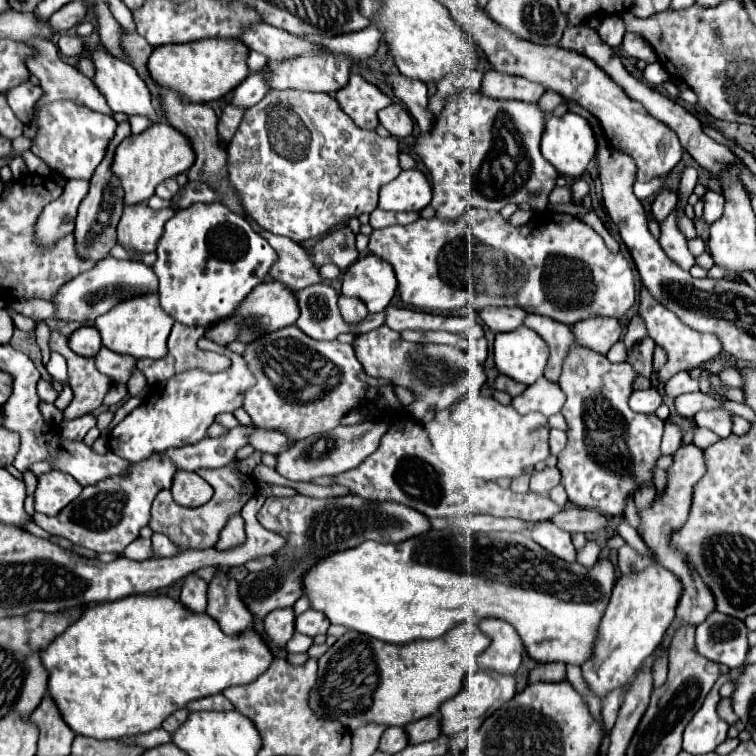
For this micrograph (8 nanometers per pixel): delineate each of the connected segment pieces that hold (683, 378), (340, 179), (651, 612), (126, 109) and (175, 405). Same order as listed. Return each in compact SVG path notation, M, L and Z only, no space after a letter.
M678 372L676 376L672 376L668 382L666 382L666 394L676 398L684 392L696 392L698 390L698 380L692 380L688 372Z
M270 90L264 100L246 110L228 152L228 178L244 210L264 230L304 242L326 234L336 224L372 212L378 206L380 186L400 174L398 142L358 128L338 106L334 96L300 90Z
M660 564L632 574L622 574L614 586L610 604L600 622L600 636L594 646L594 660L582 666L588 686L600 698L612 688L620 688L632 680L642 662L656 650L676 616L676 606L682 596L680 580Z
M96 50L92 56L90 56L96 64L96 76L94 76L94 84L98 86L98 90L106 96L106 102L108 106L114 110L114 112L122 112L122 114L128 114L128 116L146 116L150 122L158 122L158 112L156 108L152 106L152 96L150 96L150 90L148 86L144 84L144 80L138 76L138 72L128 64L128 62L122 62L122 60L116 60L114 56L106 54L104 50Z
M200 338L198 348L226 354L232 360L232 366L226 372L208 374L204 370L188 370L174 374L170 380L156 384L154 390L144 398L144 402L134 408L122 422L112 430L114 434L108 440L108 448L128 462L140 462L152 452L164 452L168 448L180 448L186 444L196 444L206 438L208 426L214 422L220 412L234 412L242 406L244 394L256 384L254 374L248 368L244 356L220 346L212 340Z

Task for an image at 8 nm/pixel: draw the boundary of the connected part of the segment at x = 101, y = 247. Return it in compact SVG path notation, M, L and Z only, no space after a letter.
M122 122L116 128L116 136L112 138L112 142L106 148L106 156L104 160L98 164L98 168L94 170L92 178L90 178L90 192L88 196L82 200L80 210L78 210L78 218L76 218L76 230L74 230L74 240L76 240L76 252L80 258L84 260L102 260L108 256L110 248L116 244L116 224L122 216L122 188L120 188L120 180L116 180L116 176L110 174L110 164L114 158L114 152L118 148L118 144L130 136L130 124Z

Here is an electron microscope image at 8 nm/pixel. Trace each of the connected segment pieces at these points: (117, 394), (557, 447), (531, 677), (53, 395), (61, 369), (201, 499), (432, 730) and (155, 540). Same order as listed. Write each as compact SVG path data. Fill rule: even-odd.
M116 382L116 384L110 386L110 390L108 390L106 398L104 398L104 404L106 404L106 406L116 406L116 404L122 402L126 396L128 396L126 384L118 384L118 382Z
M552 430L552 434L550 434L549 437L549 446L551 454L557 456L566 445L565 444L566 440L567 440L566 432L565 437L562 437L562 432L558 432L558 430Z
M564 664L536 666L528 674L528 684L536 684L536 682L562 682L562 680L566 680L566 666Z
M40 380L40 382L38 382L38 396L40 396L40 400L44 400L44 402L54 402L54 400L58 398L58 392L52 388L50 382Z
M52 352L50 354L50 362L46 364L46 370L50 372L52 378L60 380L62 384L68 382L68 372L66 372L66 360L58 354L58 352Z
M178 470L170 488L174 502L180 506L202 506L206 504L214 490L212 486L202 480L196 472L186 472L186 470Z
M438 714L416 720L408 726L404 726L404 732L408 736L408 744L420 744L420 742L428 742L428 740L436 740L440 736L440 722L438 722Z
M154 534L152 536L152 552L154 552L152 558L170 558L170 556L180 554L180 548L174 542L170 542L166 536Z

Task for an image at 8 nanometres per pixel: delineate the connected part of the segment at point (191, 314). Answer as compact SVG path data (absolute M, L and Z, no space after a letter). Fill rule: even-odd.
M212 202L212 204L192 204L190 208L176 210L174 218L170 218L170 220L166 222L164 236L162 236L160 242L158 242L156 254L158 254L158 260L156 260L156 264L154 264L154 272L156 272L158 280L160 280L160 304L162 304L162 308L164 308L174 320L178 320L178 322L182 322L182 324L186 324L186 326L202 326L202 328L208 328L208 326L212 326L214 322L222 320L222 318L228 318L228 316L234 312L234 308L238 308L238 304L244 300L244 296L248 296L248 292L250 292L256 284L262 284L262 282L264 282L264 278L268 276L270 266L276 262L276 252L270 248L270 244L268 244L262 236L258 236L258 234L252 230L252 226L250 226L242 216L232 214L224 204L216 204L216 202Z

